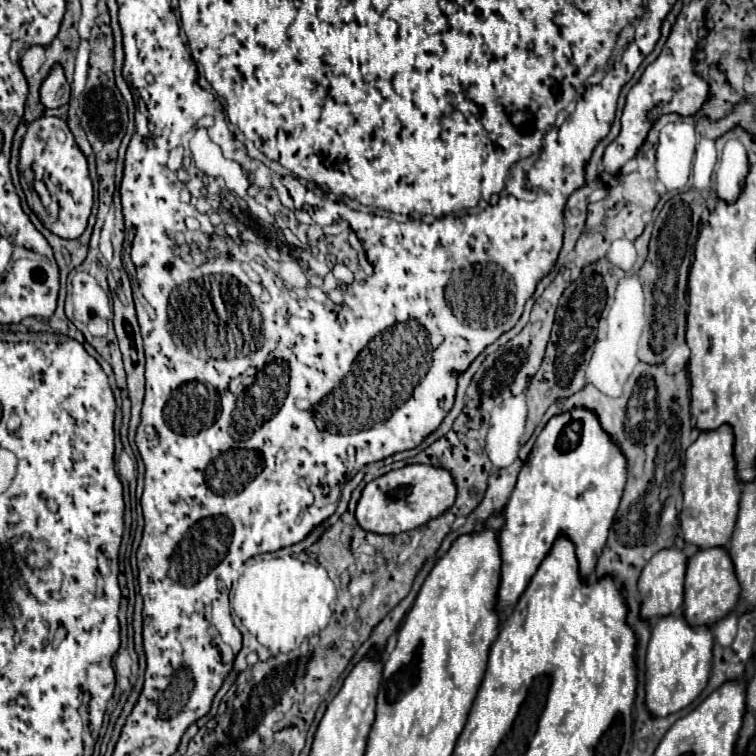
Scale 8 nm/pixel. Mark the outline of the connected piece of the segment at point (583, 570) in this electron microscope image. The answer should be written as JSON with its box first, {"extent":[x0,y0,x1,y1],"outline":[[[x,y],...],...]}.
{"extent":[498,408,626,610],"outline":[[[572,408],[564,414],[556,414],[540,432],[528,460],[524,462],[516,488],[504,510],[504,526],[500,530],[500,554],[502,554],[502,582],[498,590],[498,610],[512,608],[530,578],[538,570],[540,562],[550,552],[554,540],[562,534],[570,536],[576,546],[576,556],[580,562],[580,574],[590,578],[596,570],[598,556],[606,544],[610,524],[618,510],[622,492],[626,484],[626,458],[620,454],[620,446],[612,442],[612,436],[600,426],[600,420],[588,408]]]}

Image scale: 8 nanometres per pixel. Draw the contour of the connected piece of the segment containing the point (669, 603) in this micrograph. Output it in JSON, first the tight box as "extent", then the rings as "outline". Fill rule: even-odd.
{"extent":[638,546,686,620],"outline":[[[670,546],[660,552],[656,552],[648,566],[644,568],[638,590],[642,596],[642,618],[652,620],[654,616],[664,616],[664,614],[676,614],[684,606],[684,574],[686,574],[686,554],[684,550]]]}

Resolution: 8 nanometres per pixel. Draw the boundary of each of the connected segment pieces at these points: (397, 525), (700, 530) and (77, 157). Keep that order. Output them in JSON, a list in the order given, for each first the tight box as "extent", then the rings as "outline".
[{"extent":[354,464,456,534],"outline":[[[410,464],[368,482],[364,494],[356,504],[354,516],[360,528],[366,532],[402,534],[406,530],[414,530],[426,524],[430,518],[440,516],[444,510],[452,506],[454,498],[456,498],[456,486],[452,482],[450,472],[436,466]]]},{"extent":[680,424,742,548],"outline":[[[728,424],[716,430],[702,430],[686,450],[684,462],[684,482],[682,482],[682,510],[680,528],[686,544],[696,544],[698,548],[728,546],[736,516],[738,502],[742,494],[742,482],[736,478],[736,458],[734,458],[734,434]]]},{"extent":[20,118,92,238],"outline":[[[38,118],[36,122],[32,122],[28,126],[28,132],[22,140],[20,146],[20,176],[22,176],[22,186],[26,188],[26,196],[28,196],[28,204],[30,208],[36,212],[36,216],[42,220],[42,224],[54,232],[60,238],[78,238],[88,224],[88,216],[92,210],[92,180],[88,176],[88,164],[84,154],[78,150],[74,136],[68,128],[68,124],[62,118]]]}]

